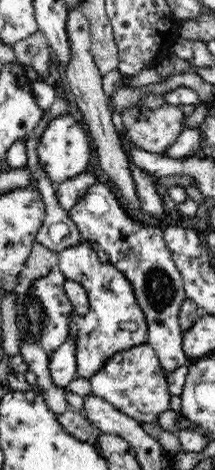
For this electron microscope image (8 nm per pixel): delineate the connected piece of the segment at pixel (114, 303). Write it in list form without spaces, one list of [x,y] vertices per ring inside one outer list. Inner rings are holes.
[[[88,243],[65,248],[57,254],[56,270],[67,280],[80,283],[88,296],[90,310],[85,315],[74,312],[69,322],[69,334],[73,334],[76,341],[75,376],[89,379],[110,356],[147,342],[147,319],[126,275],[111,263],[102,262]]]

